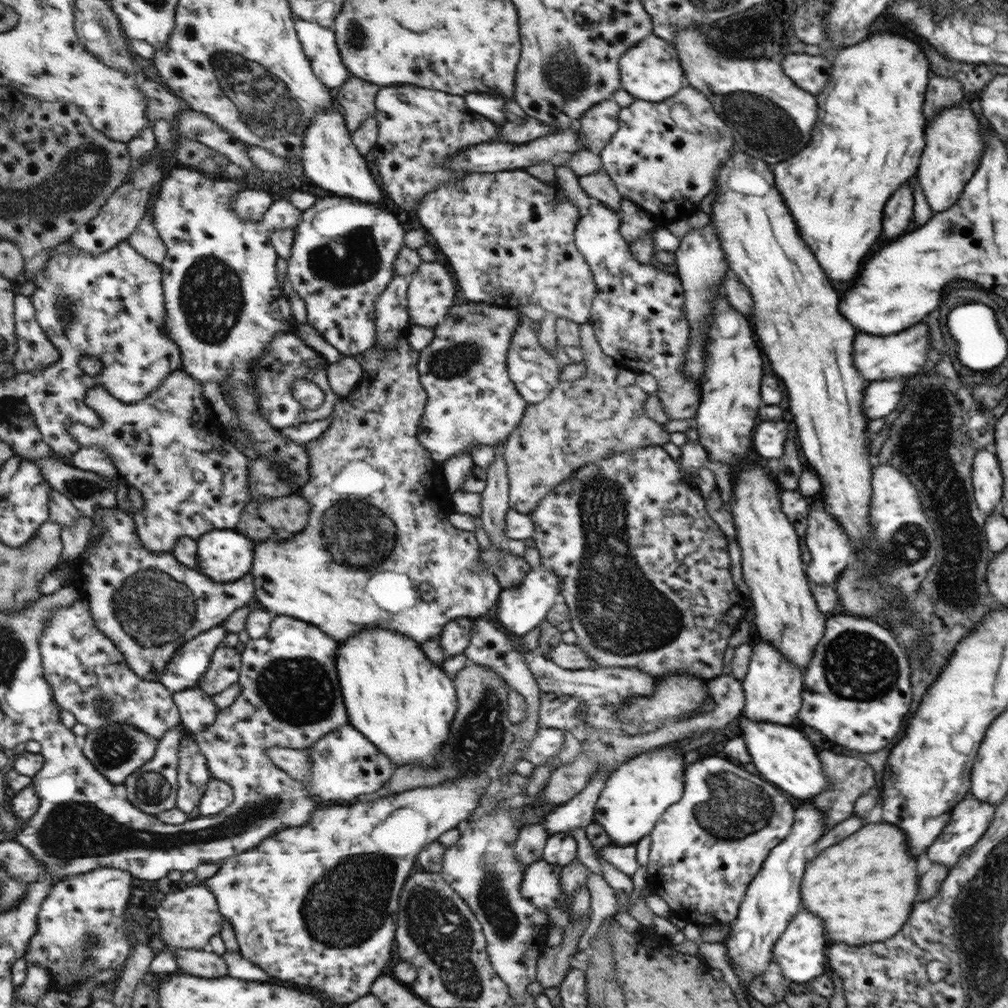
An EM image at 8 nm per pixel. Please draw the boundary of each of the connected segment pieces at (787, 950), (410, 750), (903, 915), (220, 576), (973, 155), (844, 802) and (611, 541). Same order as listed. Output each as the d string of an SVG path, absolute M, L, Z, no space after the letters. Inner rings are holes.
M802 910L797 917L789 924L780 940L776 942L773 956L777 960L778 968L782 976L791 983L808 983L808 980L821 976L824 972L824 962L826 962L826 936L824 936L824 922L810 914L808 910Z
M380 627L364 632L359 630L353 637L341 643L337 658L351 723L386 753L396 767L410 763L427 769L435 767L435 756L448 741L453 718L457 714L456 708L460 708L459 702L456 702L455 684L431 661L420 644L408 638L408 635Z
M866 824L856 834L824 850L810 862L810 870L806 870L806 882L802 882L801 890L802 898L806 898L806 908L826 918L830 938L834 938L835 943L850 942L849 946L860 946L884 942L900 932L912 912L918 894L918 862L910 854L906 836L900 828L890 824Z
M237 529L213 530L199 544L197 569L216 582L236 582L254 568L257 541Z
M952 106L934 118L930 130L926 130L926 154L922 154L922 170L918 170L918 182L934 212L948 210L960 198L964 184L978 170L982 150L980 122L970 108Z
M824 750L821 754L822 762L826 766L826 774L830 774L830 788L825 792L818 794L812 801L812 804L824 808L826 812L826 832L836 826L838 822L846 820L852 816L854 812L854 802L858 796L862 796L866 790L870 790L874 784L876 784L876 776L874 776L874 770L868 762L860 760L860 758L852 758L852 756L834 754L834 752L828 752ZM836 768L836 770L834 770Z
M660 445L638 447L629 453L620 451L610 453L609 457L585 464L582 470L574 471L570 478L556 485L542 498L538 508L530 512L529 519L535 526L532 533L534 546L540 552L540 567L551 568L561 578L561 597L568 606L568 616L572 630L576 633L576 646L588 655L597 667L618 666L637 668L648 674L690 673L710 680L722 675L723 656L728 639L740 622L741 611L738 609L740 596L732 584L730 576L730 558L726 550L726 538L718 524L706 514L704 498L698 488L692 488L682 480L682 474L676 462L660 448Z

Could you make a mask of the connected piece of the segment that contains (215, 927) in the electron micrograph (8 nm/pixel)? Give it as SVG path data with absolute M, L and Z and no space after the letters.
M194 885L176 894L171 893L156 910L164 942L178 948L209 950L213 938L224 929L225 917L222 915L218 897L207 886Z

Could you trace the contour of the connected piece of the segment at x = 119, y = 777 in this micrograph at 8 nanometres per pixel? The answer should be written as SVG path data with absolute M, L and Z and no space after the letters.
M112 723L104 728L91 729L91 733L82 740L86 756L94 762L102 774L122 788L130 776L154 760L160 743L161 740L158 738L128 723Z

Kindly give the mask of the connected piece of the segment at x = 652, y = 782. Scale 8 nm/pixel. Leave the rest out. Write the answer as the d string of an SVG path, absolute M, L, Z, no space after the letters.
M666 747L630 758L610 773L596 801L593 820L604 828L611 838L612 845L618 847L636 846L643 836L650 835L653 832L657 820L664 814L664 811L682 798L685 767L688 763L688 756L680 753L680 749Z

